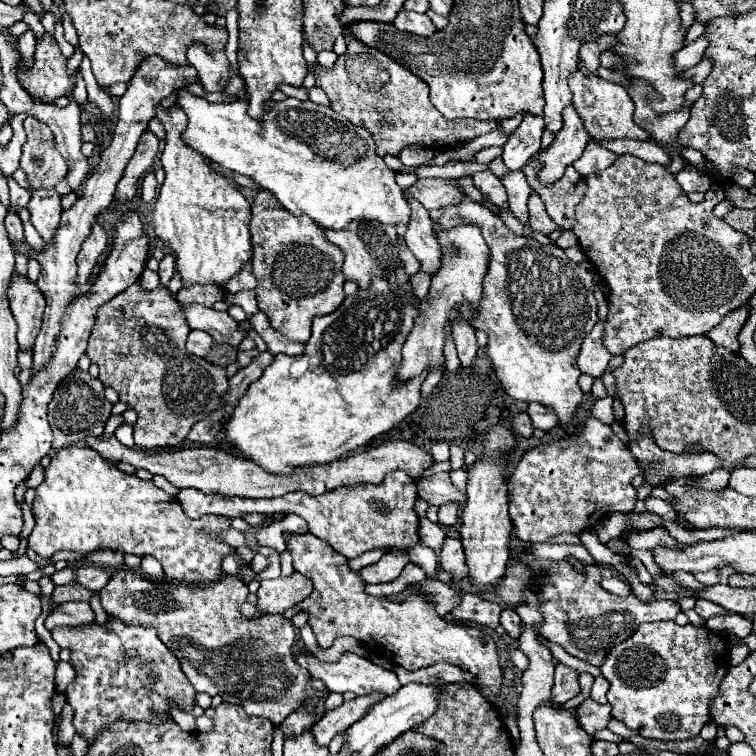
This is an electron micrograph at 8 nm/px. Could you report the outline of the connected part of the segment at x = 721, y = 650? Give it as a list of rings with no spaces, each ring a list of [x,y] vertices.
[[[648,622],[622,644],[614,646],[600,666],[602,676],[610,682],[608,702],[612,706],[612,716],[624,722],[628,728],[636,730],[644,738],[656,740],[688,740],[696,738],[706,722],[712,720],[708,708],[720,692],[720,684],[728,672],[730,646],[726,636],[700,626],[678,626],[676,622]]]

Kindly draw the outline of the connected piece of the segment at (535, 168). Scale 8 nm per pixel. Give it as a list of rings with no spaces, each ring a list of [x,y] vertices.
[[[532,160],[524,164],[522,172],[526,174],[526,180],[534,192],[540,194],[548,216],[564,230],[570,230],[574,224],[574,208],[580,204],[586,192],[586,180],[574,170],[574,166],[568,166],[564,176],[556,184],[542,184],[538,180],[542,164],[538,160]]]

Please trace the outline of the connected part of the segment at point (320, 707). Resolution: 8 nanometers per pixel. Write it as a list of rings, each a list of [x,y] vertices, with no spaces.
[[[134,570],[116,572],[112,580],[100,592],[102,606],[108,614],[118,616],[126,624],[156,628],[160,640],[180,660],[182,672],[192,682],[196,692],[222,696],[230,704],[242,704],[242,708],[248,714],[268,718],[272,724],[282,724],[286,716],[300,710],[310,698],[318,698],[318,704],[314,706],[314,714],[316,714],[316,720],[320,720],[326,714],[324,702],[330,692],[324,688],[322,680],[310,680],[310,674],[296,664],[294,652],[292,652],[292,646],[296,640],[294,624],[286,620],[284,616],[276,616],[276,618],[266,616],[262,620],[260,618],[250,620],[242,616],[238,610],[238,604],[242,604],[246,596],[248,596],[248,588],[236,576],[224,576],[212,584],[184,586],[184,584],[148,580],[140,572],[134,572]]]

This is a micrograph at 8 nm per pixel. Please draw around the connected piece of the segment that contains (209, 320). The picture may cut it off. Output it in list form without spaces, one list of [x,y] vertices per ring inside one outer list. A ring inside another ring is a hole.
[[[190,304],[190,306],[184,306],[184,316],[186,316],[190,328],[206,330],[216,342],[240,346],[240,342],[246,336],[254,338],[252,330],[242,330],[238,326],[238,322],[226,312],[216,312],[212,308],[206,308],[200,304]]]

